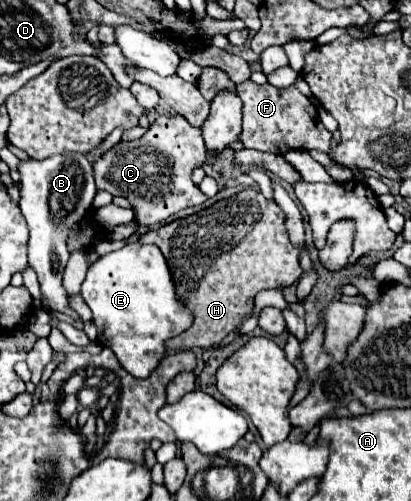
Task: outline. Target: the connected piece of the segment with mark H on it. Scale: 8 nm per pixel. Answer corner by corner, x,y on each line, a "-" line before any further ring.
254,192
250,198
232,196
220,200
198,214
174,220
158,228
150,228
146,234
140,236
142,244
156,244
162,250
170,266
178,298
182,298
182,302
196,316
194,324
186,332
182,332
182,336
176,336
166,342
168,350
180,352
190,348
216,348
252,312
254,298
260,290
288,288
298,282
302,274
302,266
300,266
302,250
290,242
284,222
286,222
286,214
282,212
282,208
274,200
264,198
262,192

